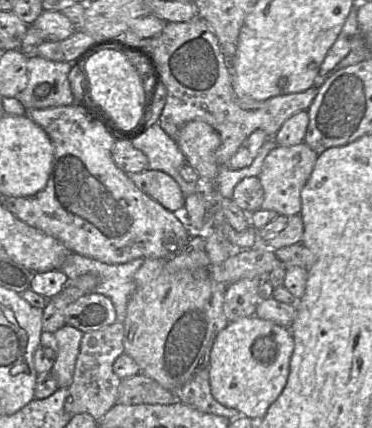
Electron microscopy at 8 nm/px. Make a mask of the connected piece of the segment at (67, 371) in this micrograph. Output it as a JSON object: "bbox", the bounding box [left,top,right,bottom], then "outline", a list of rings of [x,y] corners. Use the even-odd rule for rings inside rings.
{"bbox":[50,324,83,388],"outline":[[[68,324],[54,332],[57,356],[50,372],[55,376],[59,388],[67,388],[71,385],[83,333]]]}

